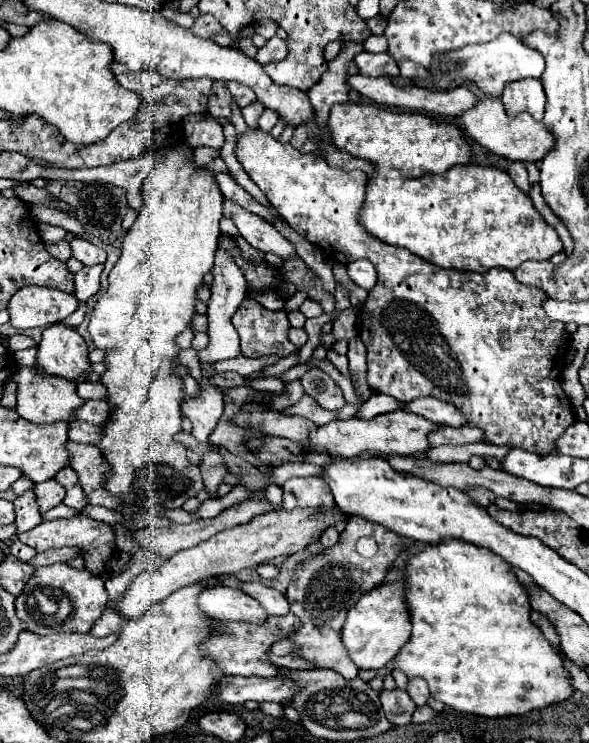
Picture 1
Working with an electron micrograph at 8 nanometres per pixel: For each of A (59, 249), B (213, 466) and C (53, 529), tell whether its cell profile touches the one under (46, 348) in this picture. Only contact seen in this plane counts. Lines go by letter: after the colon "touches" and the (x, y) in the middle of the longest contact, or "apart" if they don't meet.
A: apart
B: apart
C: apart

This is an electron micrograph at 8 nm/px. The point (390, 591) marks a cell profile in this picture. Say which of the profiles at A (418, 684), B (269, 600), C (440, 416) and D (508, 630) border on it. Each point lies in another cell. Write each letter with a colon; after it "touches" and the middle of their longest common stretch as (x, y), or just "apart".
A: apart
B: apart
C: apart
D: touches (408, 620)

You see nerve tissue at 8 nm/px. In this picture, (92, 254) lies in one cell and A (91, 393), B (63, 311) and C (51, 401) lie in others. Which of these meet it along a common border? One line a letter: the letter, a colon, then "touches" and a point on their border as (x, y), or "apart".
A: apart
B: apart
C: apart

